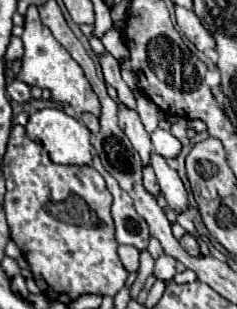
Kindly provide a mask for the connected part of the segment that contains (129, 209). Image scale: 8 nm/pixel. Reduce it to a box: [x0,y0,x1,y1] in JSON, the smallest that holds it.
[92,155,148,249]

